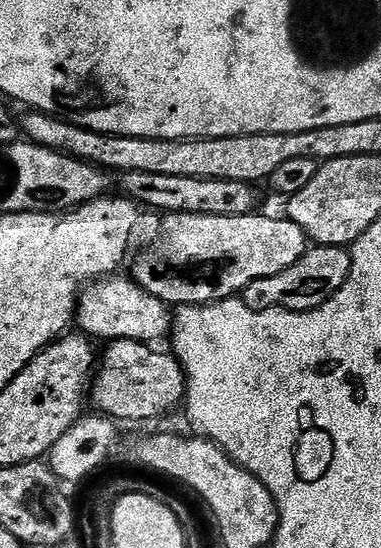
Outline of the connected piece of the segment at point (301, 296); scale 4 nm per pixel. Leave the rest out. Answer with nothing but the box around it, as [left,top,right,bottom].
[243,245,351,310]

